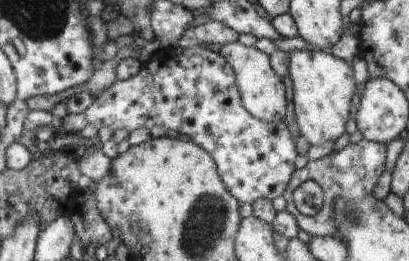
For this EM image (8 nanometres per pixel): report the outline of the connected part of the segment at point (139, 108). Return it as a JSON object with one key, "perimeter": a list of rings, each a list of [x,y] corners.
{"perimeter":[[[179,44],[175,47],[159,47],[156,54],[152,54],[145,63],[141,63],[136,76],[114,82],[109,89],[94,98],[91,106],[83,112],[75,114],[70,111],[62,119],[57,131],[63,134],[80,134],[83,128],[91,124],[97,129],[108,127],[113,132],[124,129],[131,132],[134,130],[134,116],[140,128],[150,129],[150,124],[162,126],[166,131],[188,136],[194,144],[201,146],[202,150],[214,159],[226,190],[240,204],[252,204],[258,199],[272,201],[282,196],[296,168],[294,160],[298,158],[298,152],[286,121],[266,122],[254,118],[242,104],[233,68],[220,53],[212,52],[206,47],[182,48]]]}

